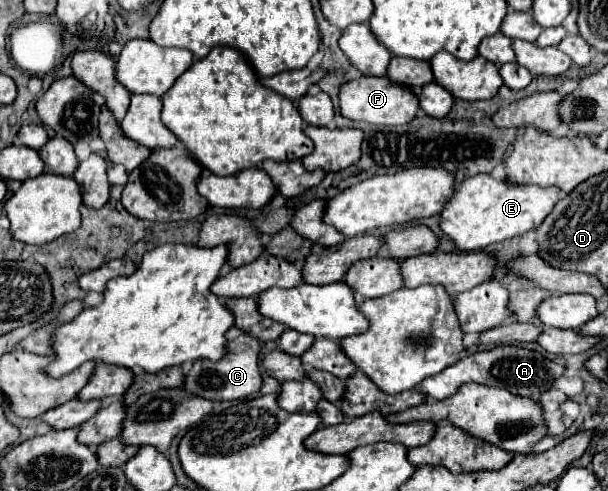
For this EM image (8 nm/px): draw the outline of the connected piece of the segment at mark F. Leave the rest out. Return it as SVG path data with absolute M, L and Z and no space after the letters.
M360 77L340 87L340 113L352 121L366 121L372 125L406 125L418 113L418 97L404 85L392 83L386 77Z

